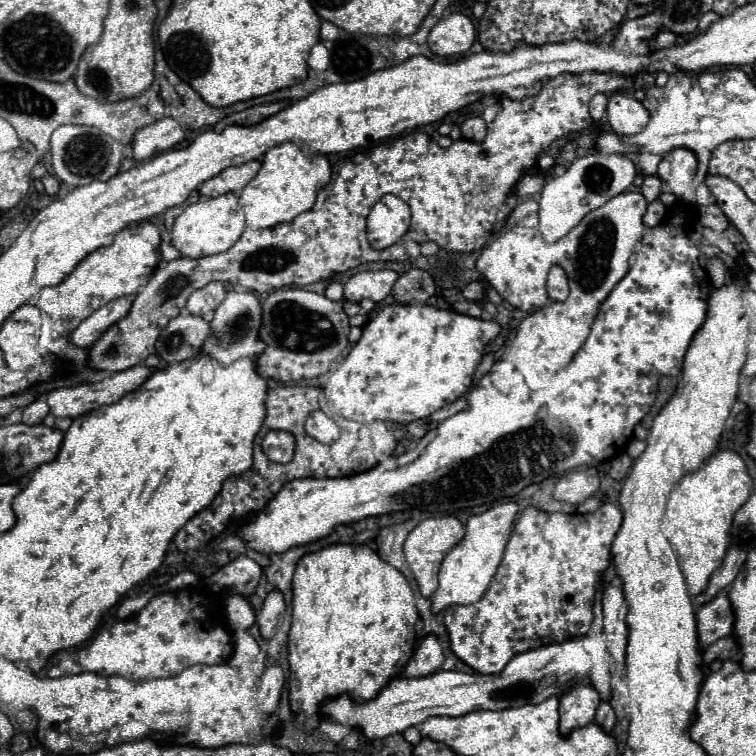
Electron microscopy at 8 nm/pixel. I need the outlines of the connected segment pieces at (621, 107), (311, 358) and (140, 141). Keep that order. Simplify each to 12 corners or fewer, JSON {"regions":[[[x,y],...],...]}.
{"regions":[[[622,92],[608,98],[616,134],[638,134],[648,110]],[[300,287],[262,302],[256,372],[326,374],[348,346],[342,302]],[[162,118],[134,138],[134,158],[146,160],[178,146],[186,128]]]}

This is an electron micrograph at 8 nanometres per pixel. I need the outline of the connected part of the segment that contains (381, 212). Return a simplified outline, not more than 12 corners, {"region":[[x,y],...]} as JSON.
{"region":[[394,194],[374,204],[368,240],[376,250],[410,226],[408,204]]}

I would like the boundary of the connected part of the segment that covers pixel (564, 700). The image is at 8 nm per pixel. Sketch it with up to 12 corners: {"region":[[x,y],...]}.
{"region":[[580,684],[560,698],[560,732],[594,722],[600,696]]}

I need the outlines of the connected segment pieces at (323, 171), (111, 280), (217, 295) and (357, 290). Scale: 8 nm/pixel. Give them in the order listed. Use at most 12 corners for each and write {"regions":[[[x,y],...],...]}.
{"regions":[[[266,152],[240,192],[246,224],[290,222],[330,182],[324,154]],[[158,226],[120,230],[36,306],[80,322],[140,292],[160,262]],[[224,282],[196,290],[186,308],[204,316],[226,298]],[[394,270],[358,272],[344,284],[350,302],[380,303],[390,294]]]}

